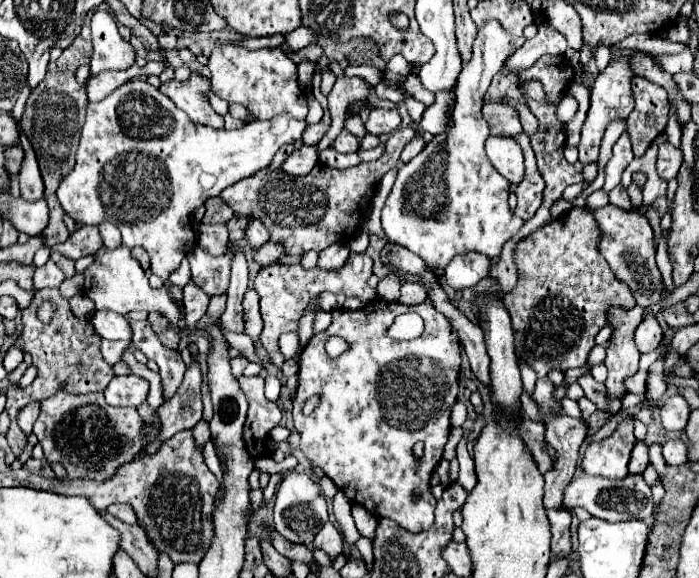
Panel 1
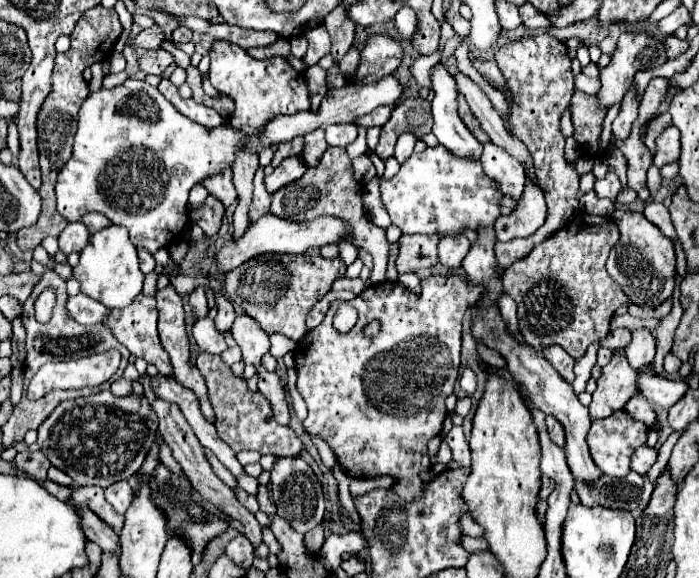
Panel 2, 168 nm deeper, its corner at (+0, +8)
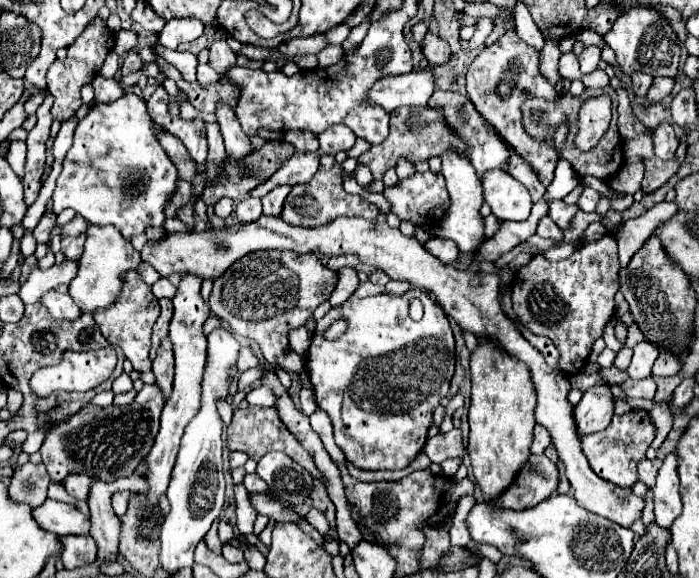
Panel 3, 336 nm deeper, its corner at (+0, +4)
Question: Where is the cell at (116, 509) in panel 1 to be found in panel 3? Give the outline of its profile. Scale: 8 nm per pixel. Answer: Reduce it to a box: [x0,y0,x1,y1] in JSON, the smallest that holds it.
[112,491,130,517]

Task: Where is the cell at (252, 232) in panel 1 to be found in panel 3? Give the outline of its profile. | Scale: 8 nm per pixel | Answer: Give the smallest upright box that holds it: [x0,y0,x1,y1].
[236,197,262,223]

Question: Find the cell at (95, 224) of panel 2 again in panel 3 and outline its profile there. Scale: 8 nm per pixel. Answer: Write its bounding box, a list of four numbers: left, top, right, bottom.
[62,215,90,235]

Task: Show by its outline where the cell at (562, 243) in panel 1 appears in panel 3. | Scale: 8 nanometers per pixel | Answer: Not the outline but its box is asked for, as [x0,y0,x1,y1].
[512,233,618,375]

